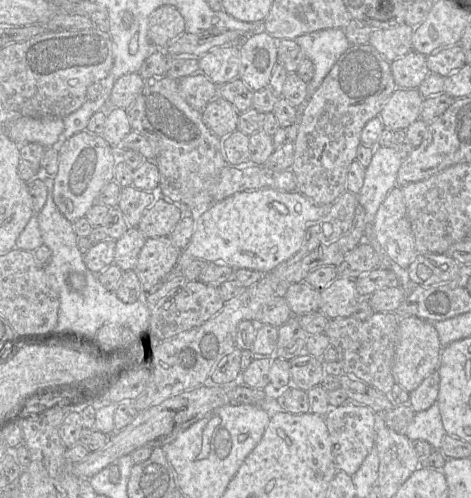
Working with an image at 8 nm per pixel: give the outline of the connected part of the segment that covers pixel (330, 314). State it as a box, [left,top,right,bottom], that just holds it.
[319,277,361,319]

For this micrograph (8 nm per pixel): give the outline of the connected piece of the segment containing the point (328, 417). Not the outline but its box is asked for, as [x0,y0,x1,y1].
[324,401,376,476]

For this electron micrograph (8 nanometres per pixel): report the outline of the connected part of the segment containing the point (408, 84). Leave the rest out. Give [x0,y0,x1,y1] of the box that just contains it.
[390,51,430,88]

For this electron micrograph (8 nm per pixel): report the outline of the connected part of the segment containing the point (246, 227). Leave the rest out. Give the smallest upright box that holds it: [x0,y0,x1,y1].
[162,188,329,281]

